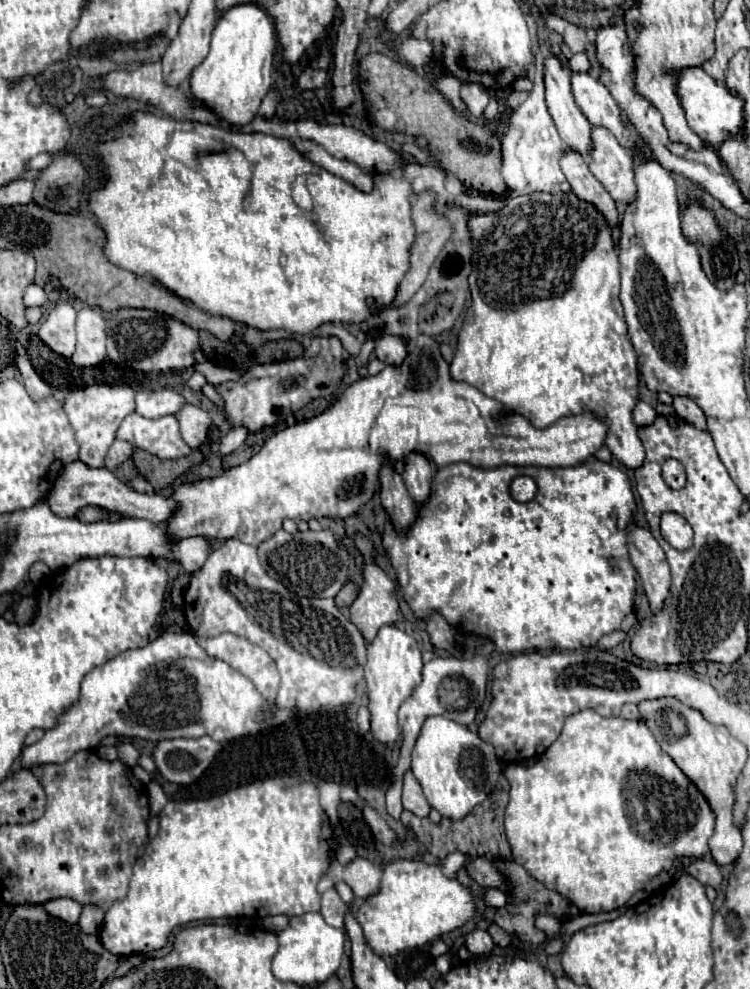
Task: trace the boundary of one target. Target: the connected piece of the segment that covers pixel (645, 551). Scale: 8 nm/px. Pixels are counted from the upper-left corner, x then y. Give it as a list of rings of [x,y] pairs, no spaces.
[[[631,526],[629,530],[629,554],[631,562],[637,568],[645,596],[651,606],[651,614],[659,614],[663,610],[663,602],[669,596],[669,564],[665,552],[653,538],[653,534],[645,528]]]

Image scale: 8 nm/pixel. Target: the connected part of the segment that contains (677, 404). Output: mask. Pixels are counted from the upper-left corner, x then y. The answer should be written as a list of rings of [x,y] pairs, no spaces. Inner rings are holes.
[[[675,396],[673,398],[673,408],[675,408],[677,416],[683,418],[685,422],[689,422],[691,426],[695,426],[699,430],[707,430],[707,418],[705,418],[705,414],[703,414],[703,410],[691,398]]]

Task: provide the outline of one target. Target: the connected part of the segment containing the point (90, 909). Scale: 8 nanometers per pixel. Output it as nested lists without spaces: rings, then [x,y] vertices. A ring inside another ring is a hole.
[[[83,906],[81,918],[79,918],[79,926],[85,934],[97,934],[101,928],[105,912],[99,906]]]

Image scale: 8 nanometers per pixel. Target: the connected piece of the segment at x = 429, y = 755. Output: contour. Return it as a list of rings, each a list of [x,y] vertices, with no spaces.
[[[443,716],[425,720],[411,752],[411,770],[419,780],[427,802],[451,820],[467,816],[495,788],[501,774],[499,758],[491,744],[485,744],[477,732]]]

